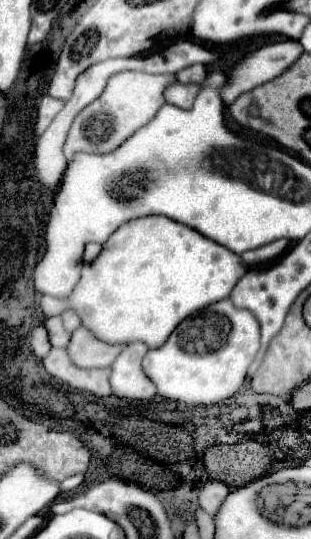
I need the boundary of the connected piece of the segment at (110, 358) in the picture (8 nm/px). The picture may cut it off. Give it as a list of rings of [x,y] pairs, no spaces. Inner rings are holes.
[[[79,327],[73,331],[67,353],[79,367],[109,367],[123,347],[125,345],[109,345],[99,341],[95,335],[91,335],[89,329]]]

